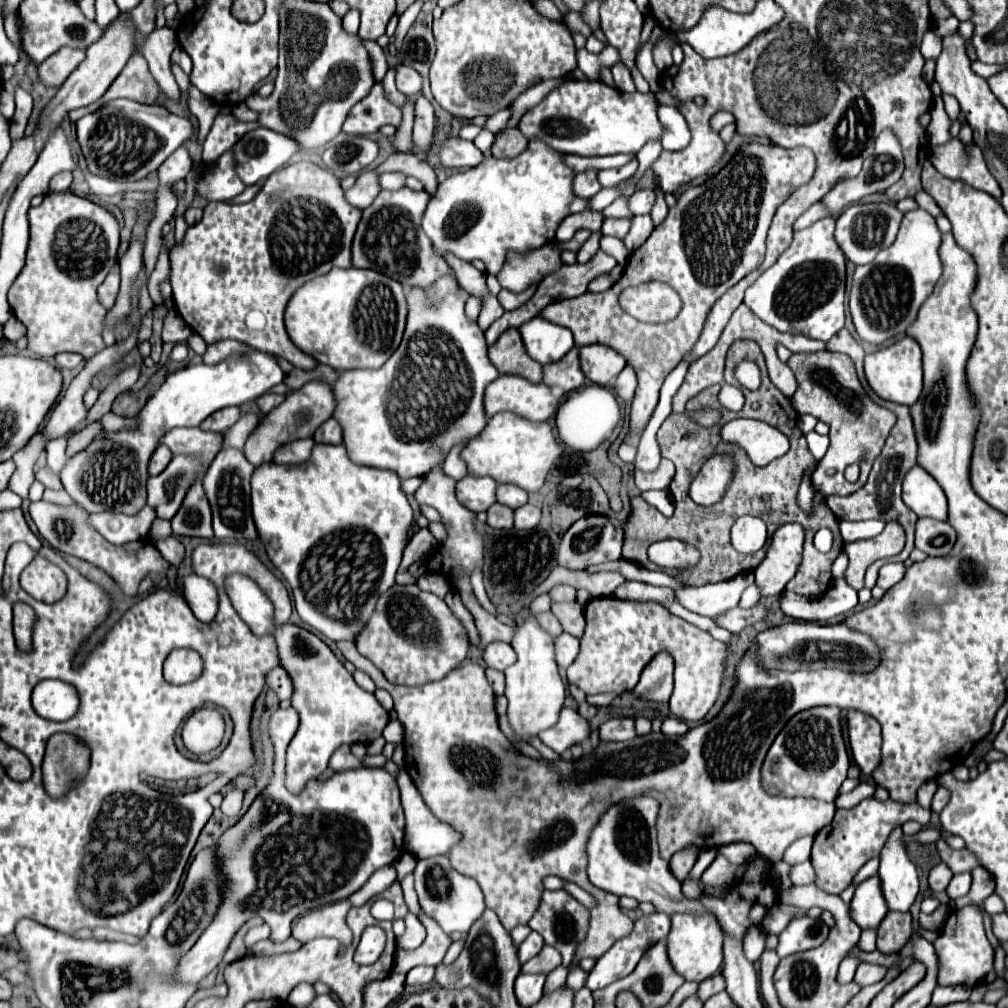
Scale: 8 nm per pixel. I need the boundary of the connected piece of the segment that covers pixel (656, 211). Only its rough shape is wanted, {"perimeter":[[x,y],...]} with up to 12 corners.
{"perimeter":[[657,189],[657,201],[651,211],[655,225],[667,217],[667,203],[661,189]]}

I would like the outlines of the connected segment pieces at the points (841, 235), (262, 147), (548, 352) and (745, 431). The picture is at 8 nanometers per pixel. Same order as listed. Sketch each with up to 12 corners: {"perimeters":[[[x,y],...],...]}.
{"perimeters":[[[895,203],[851,205],[835,241],[865,265],[891,245],[903,213]],[[259,127],[233,145],[237,173],[255,185],[299,145]],[[541,317],[519,331],[541,365],[575,347],[571,331]],[[735,419],[719,435],[765,467],[787,449],[787,437],[761,421]]]}

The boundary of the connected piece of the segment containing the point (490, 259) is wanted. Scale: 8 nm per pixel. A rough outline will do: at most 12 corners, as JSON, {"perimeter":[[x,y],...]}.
{"perimeter":[[541,139],[443,181],[423,215],[439,255],[481,259],[555,239],[589,209]]}

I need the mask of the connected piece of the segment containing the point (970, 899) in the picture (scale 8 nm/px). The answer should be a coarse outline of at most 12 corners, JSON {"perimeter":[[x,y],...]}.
{"perimeter":[[975,869],[967,897],[953,901],[955,907],[981,905],[995,891],[991,873]]}

